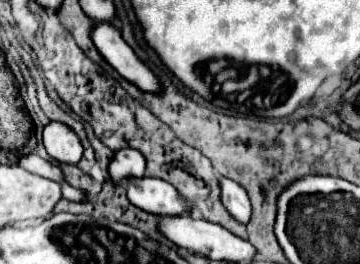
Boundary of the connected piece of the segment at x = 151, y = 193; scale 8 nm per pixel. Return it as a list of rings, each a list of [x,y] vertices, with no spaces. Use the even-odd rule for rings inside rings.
[[[128,178],[126,194],[134,206],[152,214],[174,216],[184,210],[178,200],[178,190],[158,178]]]

